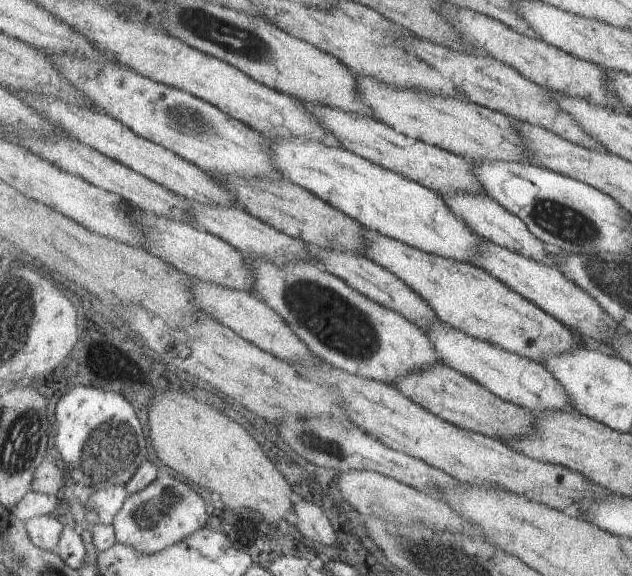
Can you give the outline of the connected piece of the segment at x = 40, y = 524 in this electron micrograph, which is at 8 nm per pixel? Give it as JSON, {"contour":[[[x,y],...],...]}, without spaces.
{"contour":[[[44,515],[26,521],[27,533],[31,541],[42,549],[57,552],[65,522],[61,518]]]}

